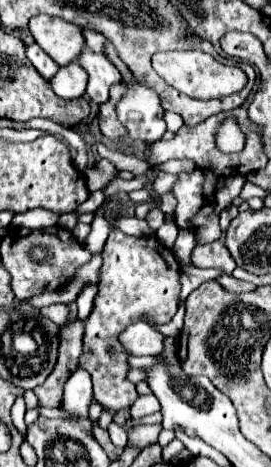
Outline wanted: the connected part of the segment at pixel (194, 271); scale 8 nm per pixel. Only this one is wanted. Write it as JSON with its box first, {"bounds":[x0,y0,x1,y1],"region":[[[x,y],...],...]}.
{"bounds":[178,265,223,305],"region":[[[190,265],[182,269],[180,281],[181,291],[179,294],[178,305],[185,302],[189,293],[204,282],[215,280],[223,272],[219,269],[200,269]]]}

